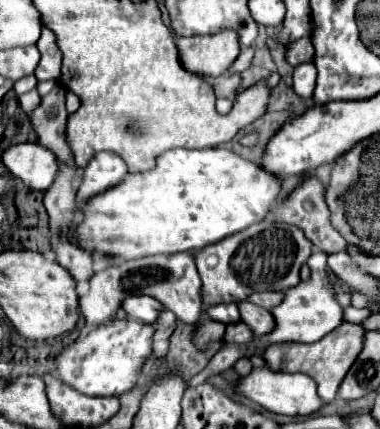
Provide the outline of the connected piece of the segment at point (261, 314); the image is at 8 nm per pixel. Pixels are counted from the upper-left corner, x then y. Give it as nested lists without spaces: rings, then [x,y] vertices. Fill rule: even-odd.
[[[241,301],[239,305],[239,313],[241,313],[241,321],[255,333],[255,335],[263,335],[267,331],[271,331],[271,327],[275,325],[271,319],[271,313],[263,307],[255,307],[253,303]]]

